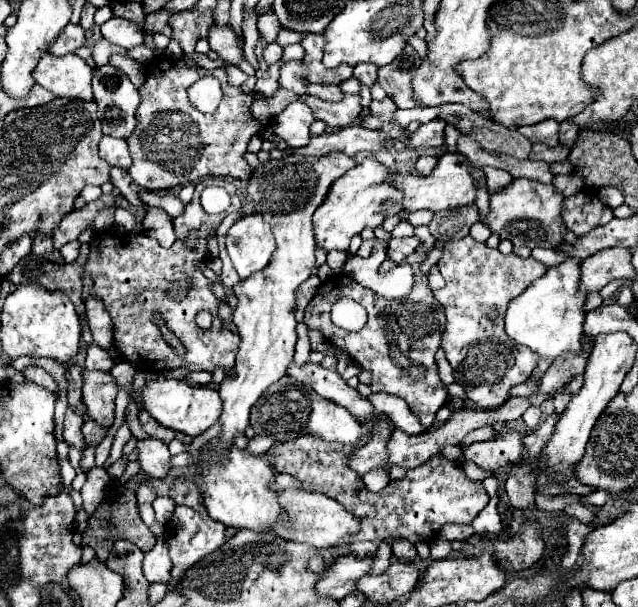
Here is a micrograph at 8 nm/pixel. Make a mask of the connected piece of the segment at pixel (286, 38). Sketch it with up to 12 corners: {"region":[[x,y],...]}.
{"region":[[281,29],[275,43],[287,47],[303,39],[301,33]]}

